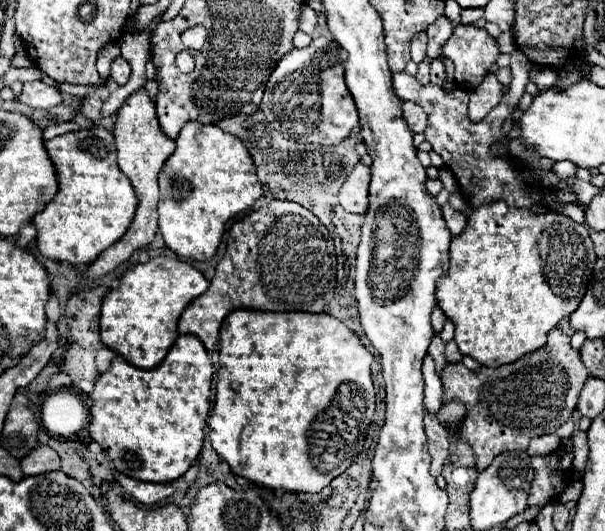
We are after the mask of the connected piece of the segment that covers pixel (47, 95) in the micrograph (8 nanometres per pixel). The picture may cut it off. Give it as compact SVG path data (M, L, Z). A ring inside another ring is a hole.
M33 81L23 85L19 101L33 109L47 109L47 107L57 107L59 103L63 103L63 97L55 87L49 87L43 81Z

